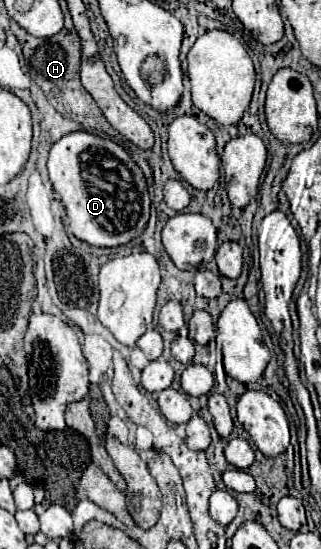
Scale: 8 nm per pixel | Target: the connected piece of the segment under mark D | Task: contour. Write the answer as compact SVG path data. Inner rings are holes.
M70 132L50 148L48 172L66 208L66 226L78 240L108 248L128 244L144 232L150 216L146 178L116 142L88 132Z

